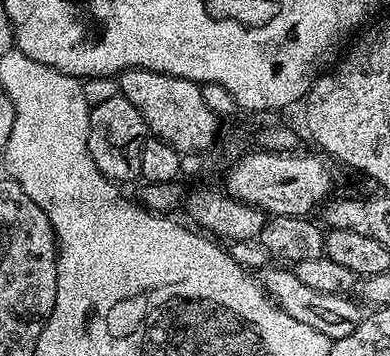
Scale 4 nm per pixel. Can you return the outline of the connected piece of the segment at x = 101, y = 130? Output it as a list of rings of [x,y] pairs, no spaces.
[[[112,93],[108,99],[97,102],[91,108],[89,117],[89,133],[87,144],[89,145],[89,157],[93,157],[93,165],[101,169],[106,179],[110,179],[120,185],[126,184],[126,179],[140,178],[141,149],[149,138],[147,122],[137,113],[137,105],[129,101],[123,95]]]

